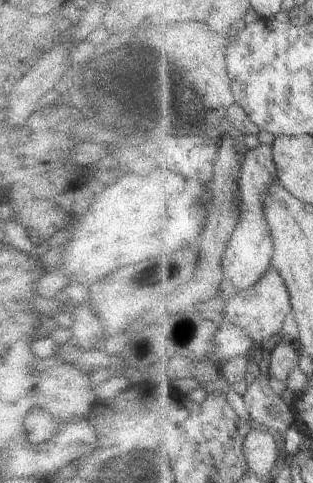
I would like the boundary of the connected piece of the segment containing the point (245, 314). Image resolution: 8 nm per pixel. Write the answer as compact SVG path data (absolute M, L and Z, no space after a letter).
M271 269L255 286L231 293L229 305L225 307L223 313L223 321L219 325L222 327L225 323L233 323L245 327L256 343L261 343L281 333L289 313L293 313L293 293L289 291L289 285L281 277L281 271Z

